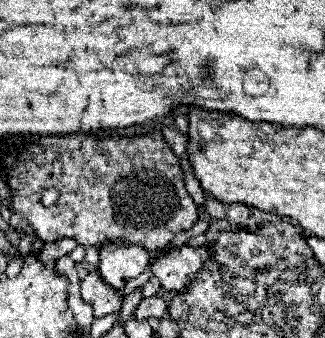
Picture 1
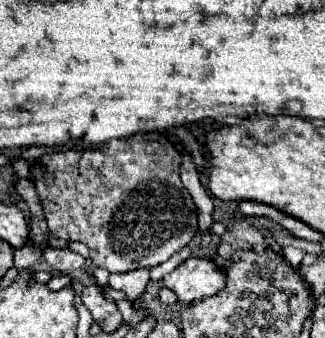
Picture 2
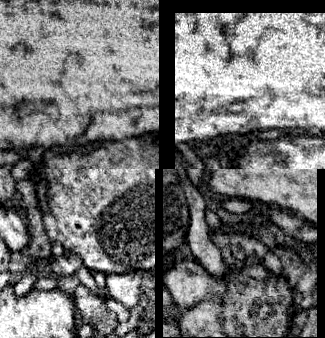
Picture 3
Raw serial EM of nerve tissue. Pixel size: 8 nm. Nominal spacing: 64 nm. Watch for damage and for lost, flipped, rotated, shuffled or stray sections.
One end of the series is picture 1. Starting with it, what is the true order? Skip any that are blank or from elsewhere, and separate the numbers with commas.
1, 2, 3

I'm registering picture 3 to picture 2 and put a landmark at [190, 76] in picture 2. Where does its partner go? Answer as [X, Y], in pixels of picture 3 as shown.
[202, 88]

